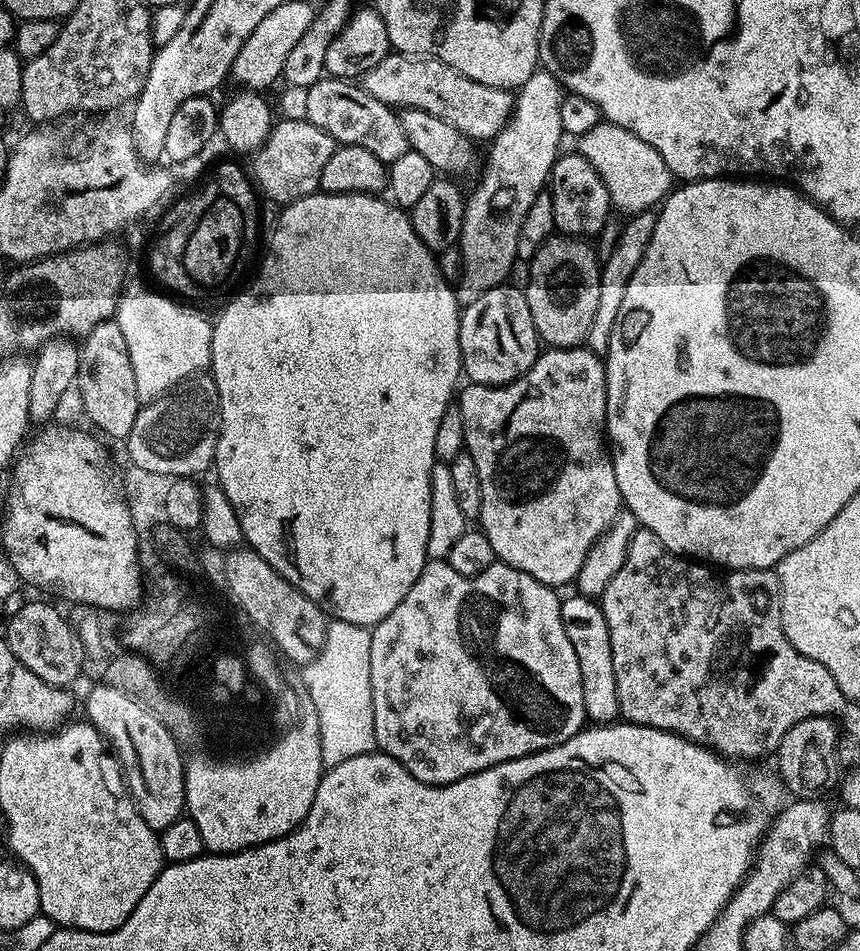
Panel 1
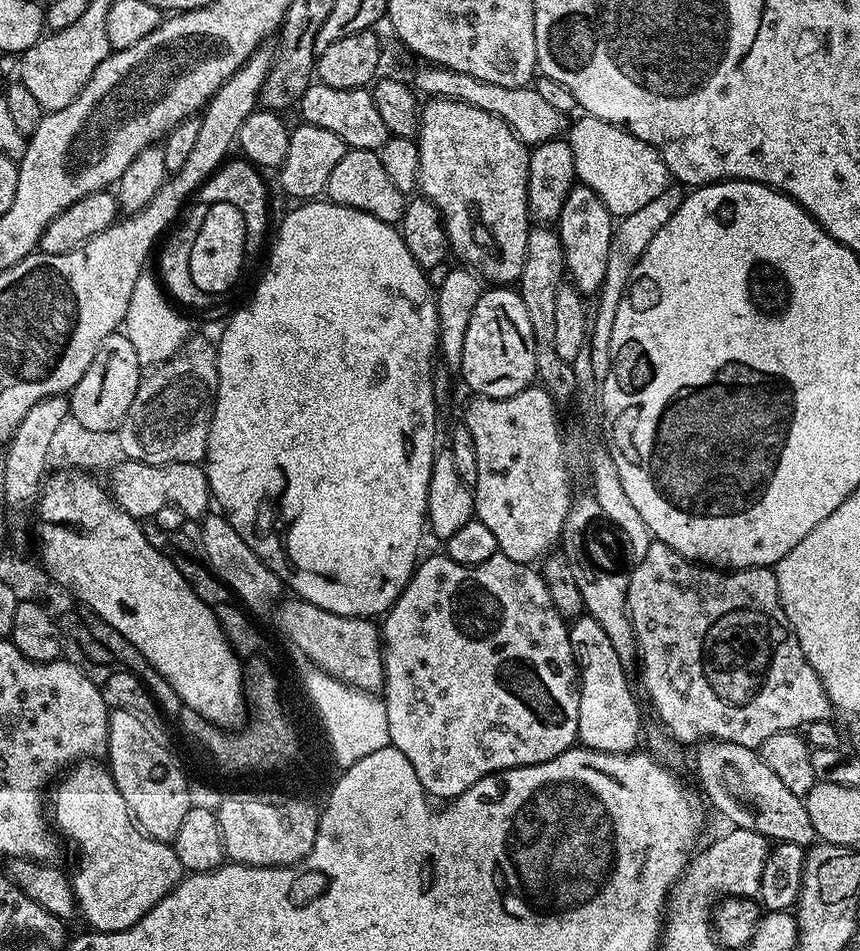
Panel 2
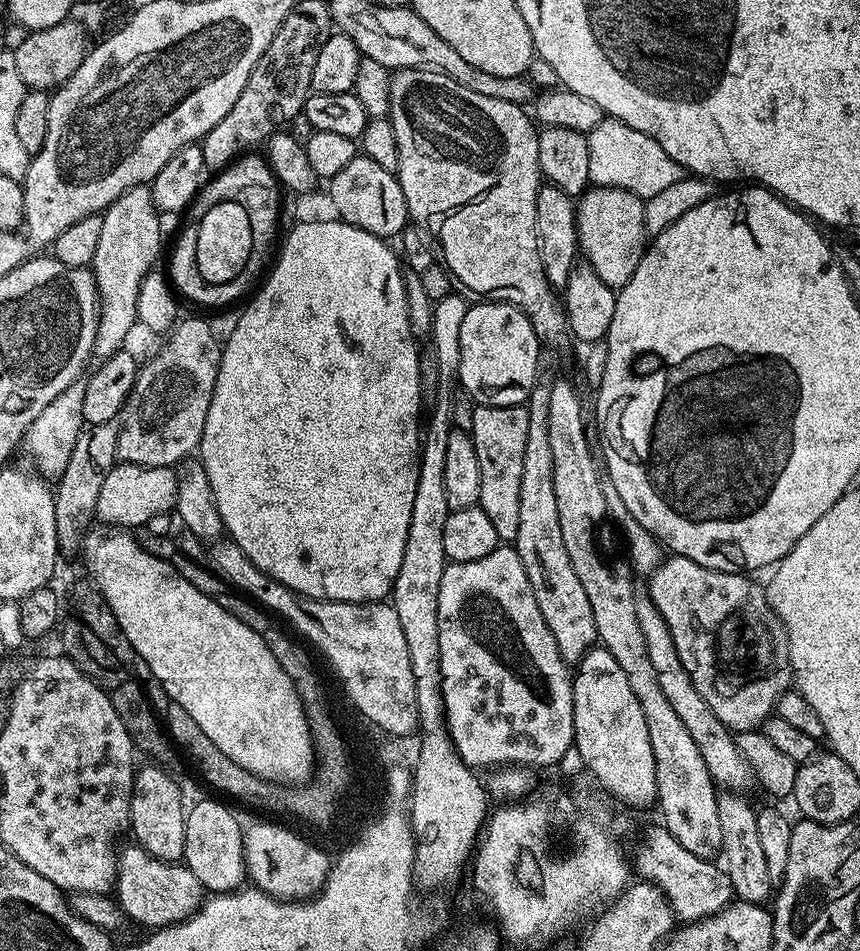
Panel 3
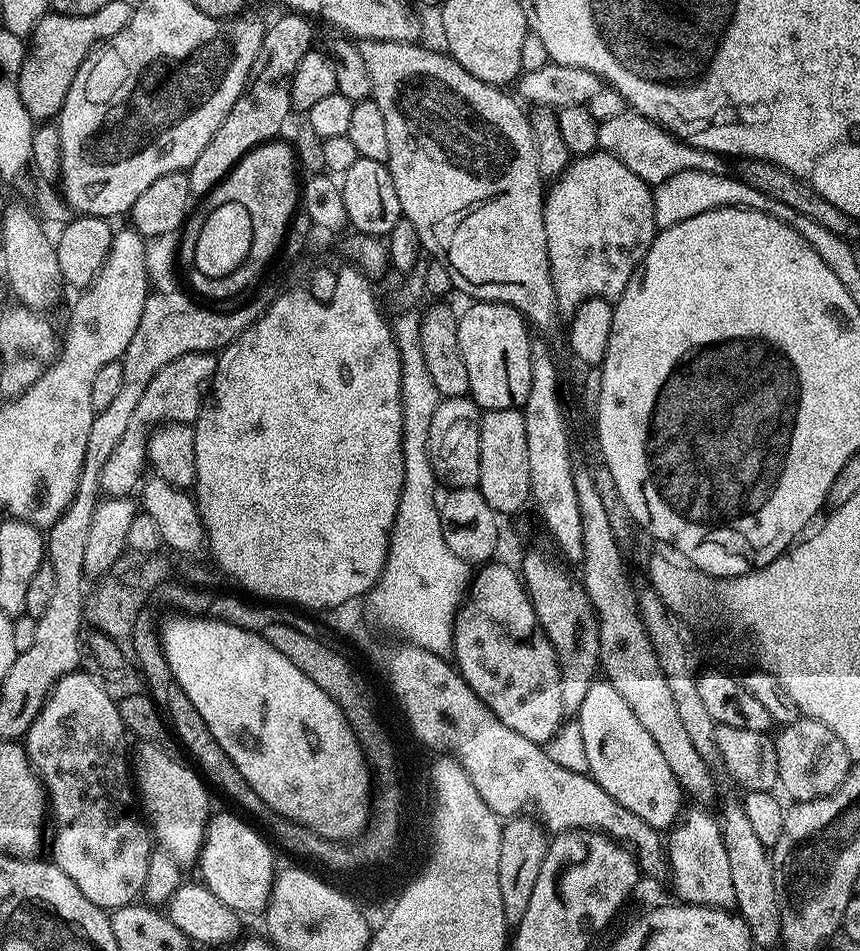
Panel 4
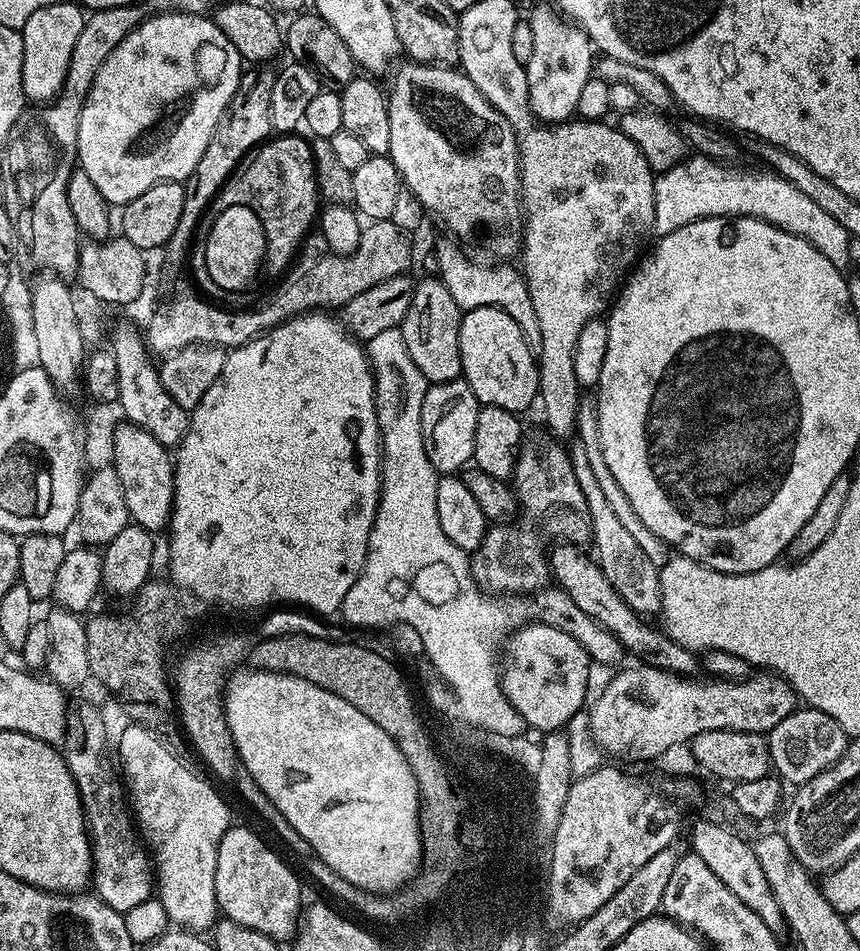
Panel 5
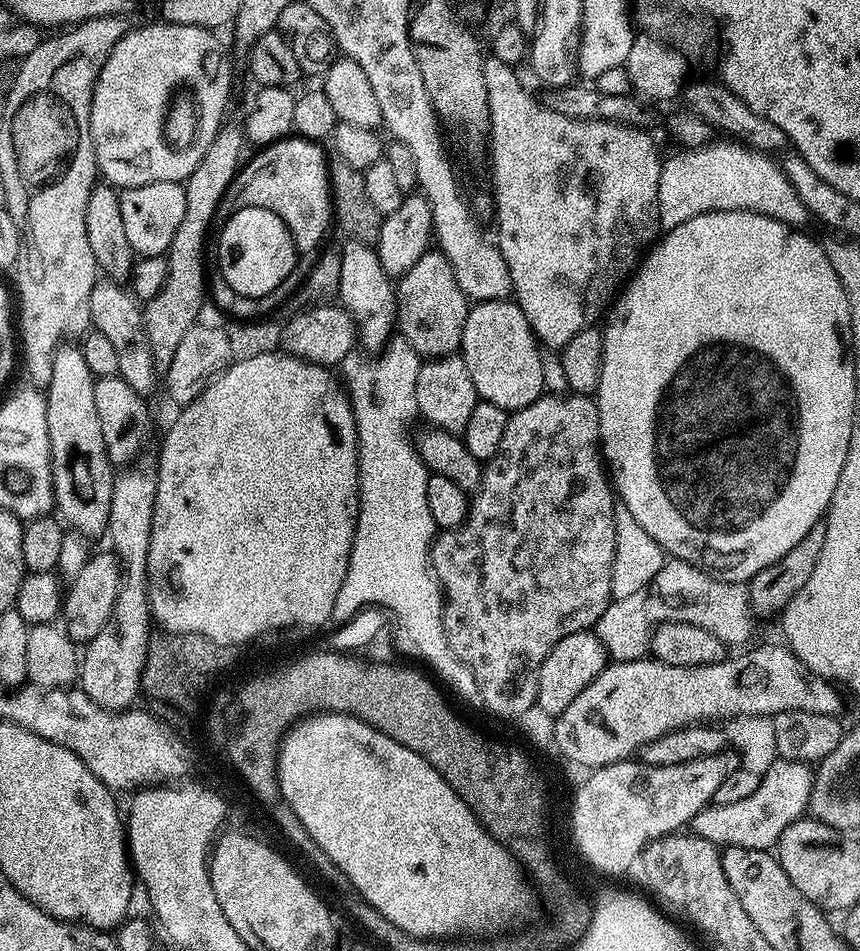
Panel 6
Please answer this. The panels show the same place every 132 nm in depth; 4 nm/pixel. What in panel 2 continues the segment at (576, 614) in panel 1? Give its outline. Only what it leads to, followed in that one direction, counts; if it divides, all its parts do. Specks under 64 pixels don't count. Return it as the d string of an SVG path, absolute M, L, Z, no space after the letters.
M581 614L571 621L568 637L576 663L580 669L580 701L578 702L579 743L585 748L599 752L622 754L637 747L636 735L640 732L640 708L636 705L636 696L628 685L629 673L622 666L618 653L610 643L606 630L594 622L594 618Z

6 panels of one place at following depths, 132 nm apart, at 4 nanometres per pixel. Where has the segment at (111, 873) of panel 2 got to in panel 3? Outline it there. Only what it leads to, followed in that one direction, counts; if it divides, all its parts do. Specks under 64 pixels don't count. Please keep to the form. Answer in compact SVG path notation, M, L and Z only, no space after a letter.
M131 846L119 853L116 861L114 899L125 917L136 924L145 924L145 929L165 928L179 920L193 916L206 899L206 890L194 878L194 874L183 862L168 864L150 855L145 848Z

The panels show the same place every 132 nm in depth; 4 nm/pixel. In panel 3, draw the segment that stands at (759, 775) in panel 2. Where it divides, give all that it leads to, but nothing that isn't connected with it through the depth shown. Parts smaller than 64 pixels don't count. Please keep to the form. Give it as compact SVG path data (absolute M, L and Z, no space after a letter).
M633 587L634 610L638 614L638 626L642 626L642 636L646 638L646 650L650 653L650 662L654 665L654 674L658 678L658 686L662 686L662 694L666 694L666 702L674 709L674 714L682 718L686 731L690 738L694 738L703 761L706 762L706 770L710 772L710 778L721 789L729 793L748 794L754 788L754 777L750 766L742 758L738 750L733 733L710 710L706 698L694 690L694 684L690 682L690 676L682 666L682 660L678 658L678 652L674 650L674 640L670 638L670 630L666 626L666 618L658 614L654 602L650 598L647 587Z

